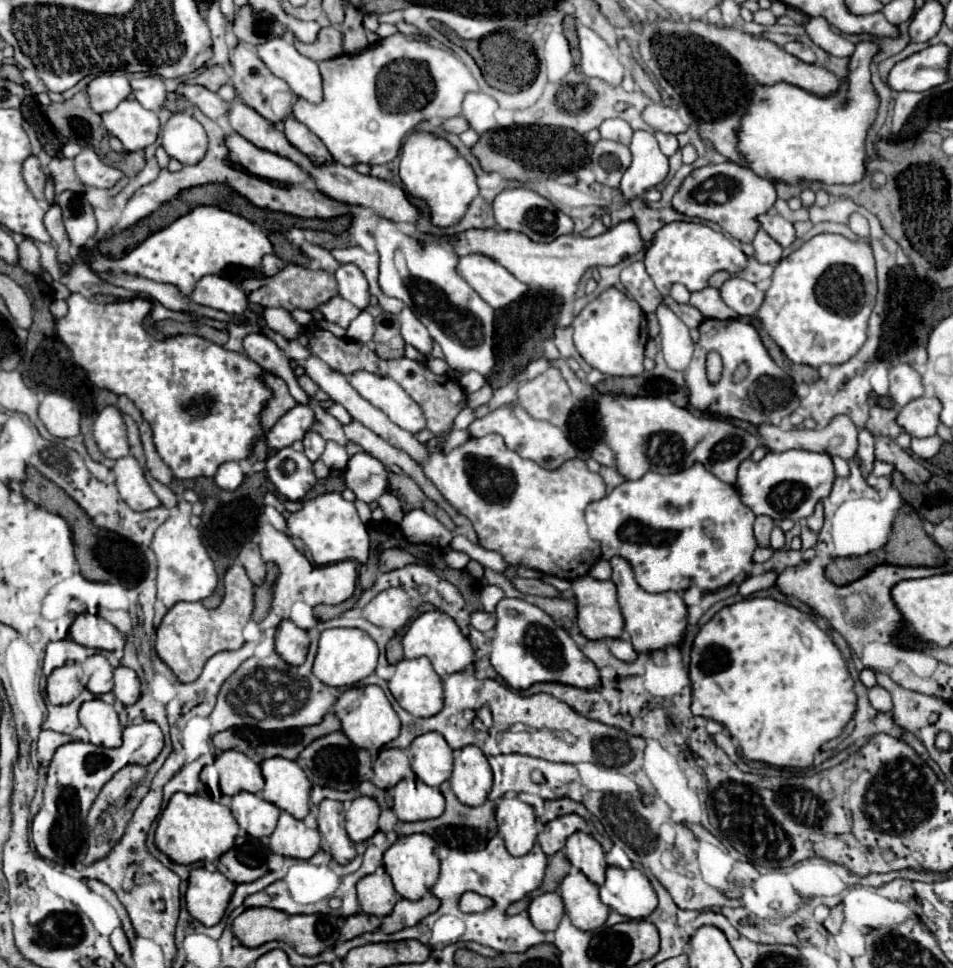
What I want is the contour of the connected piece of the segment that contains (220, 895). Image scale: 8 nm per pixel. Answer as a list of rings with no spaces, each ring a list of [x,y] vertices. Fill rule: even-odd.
[[[196,868],[190,872],[188,890],[184,896],[188,912],[198,922],[214,926],[222,920],[235,889],[236,885],[226,880],[220,872]]]

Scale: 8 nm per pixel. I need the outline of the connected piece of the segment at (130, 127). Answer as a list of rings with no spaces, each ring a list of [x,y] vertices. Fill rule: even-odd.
[[[124,100],[116,110],[102,114],[104,126],[114,134],[128,152],[144,150],[154,144],[160,134],[160,120],[156,112],[150,112],[138,104],[138,100]]]

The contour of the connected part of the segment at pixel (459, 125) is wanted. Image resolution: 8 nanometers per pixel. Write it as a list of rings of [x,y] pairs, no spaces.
[[[456,116],[456,118],[450,118],[450,120],[444,122],[444,130],[448,130],[448,132],[462,134],[462,132],[466,132],[468,128],[470,128],[470,124],[468,124],[468,120],[466,120],[464,116]]]

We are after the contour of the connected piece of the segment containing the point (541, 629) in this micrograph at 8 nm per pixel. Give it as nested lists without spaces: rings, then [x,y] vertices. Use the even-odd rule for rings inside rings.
[[[502,598],[496,606],[496,636],[492,638],[492,666],[494,670],[504,678],[504,682],[512,690],[528,690],[536,682],[558,682],[574,688],[586,688],[588,692],[594,692],[594,688],[602,688],[600,684],[600,672],[592,660],[586,660],[586,656],[578,650],[576,642],[570,638],[570,634],[556,626],[556,622],[542,612],[538,606],[528,604],[520,598]]]

